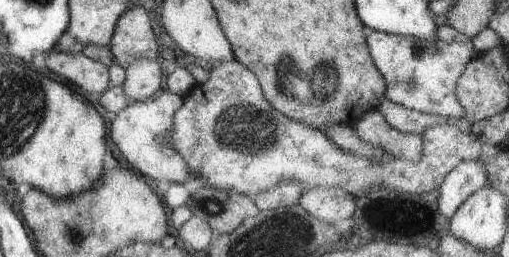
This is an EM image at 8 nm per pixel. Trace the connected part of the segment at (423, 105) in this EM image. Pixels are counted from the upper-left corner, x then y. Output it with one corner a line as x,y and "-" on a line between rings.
444,25
437,27
435,42
431,44
414,36
397,36
376,30
370,31
365,40
374,67
382,74
385,81
384,98
411,110
449,118
464,118
465,109
456,99
455,85
464,66
473,58
472,55
475,53
471,38
458,33
448,25

